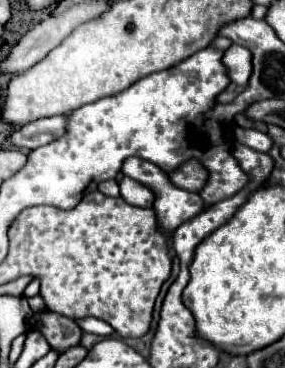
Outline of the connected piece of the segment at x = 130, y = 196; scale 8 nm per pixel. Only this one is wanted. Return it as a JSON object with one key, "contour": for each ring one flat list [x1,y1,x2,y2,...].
{"contour":[[121,177,119,187,121,187,121,197,131,205,151,207,151,203,155,201,155,195,151,195,151,189,143,187,143,183,135,183,135,179]]}

